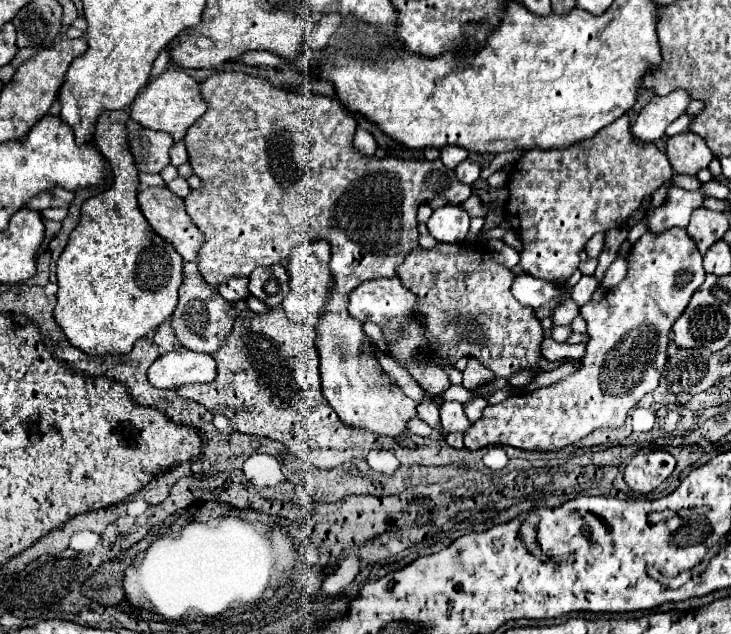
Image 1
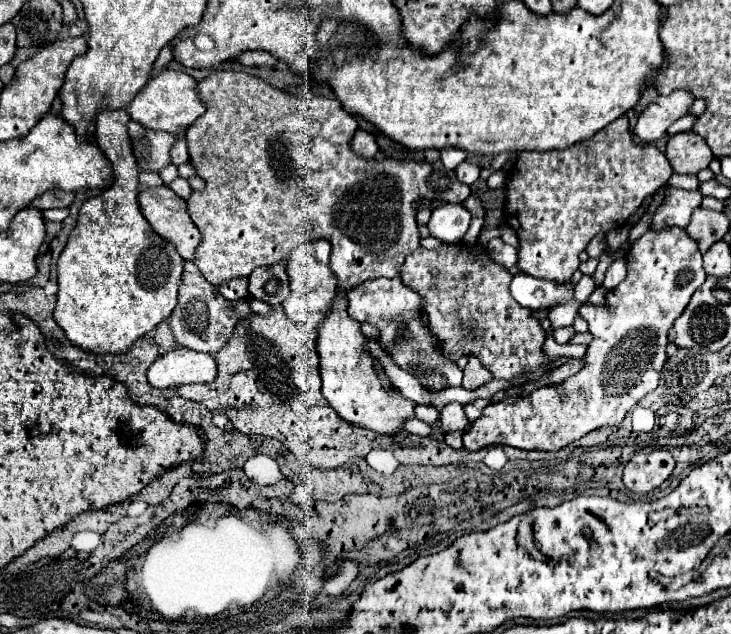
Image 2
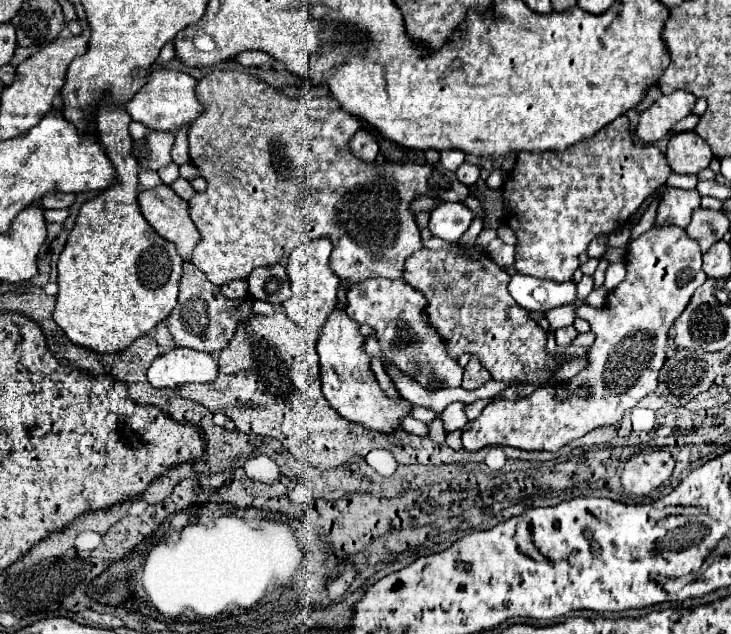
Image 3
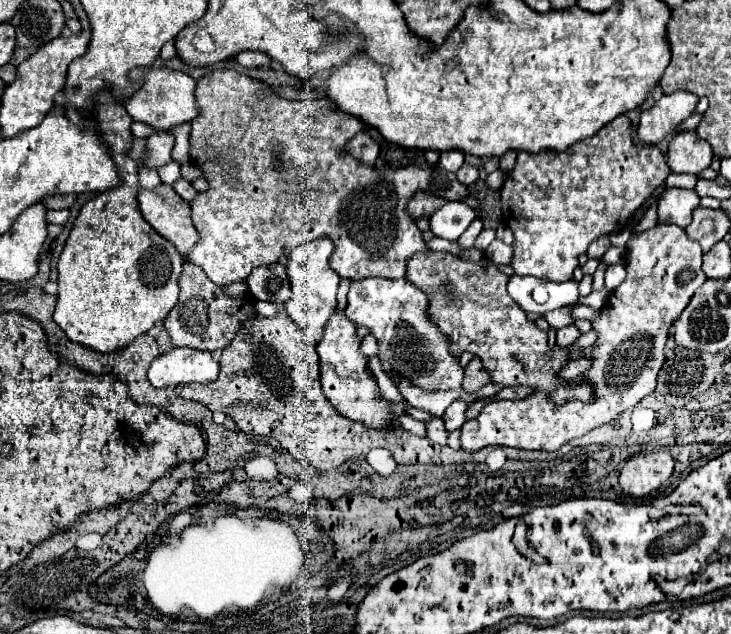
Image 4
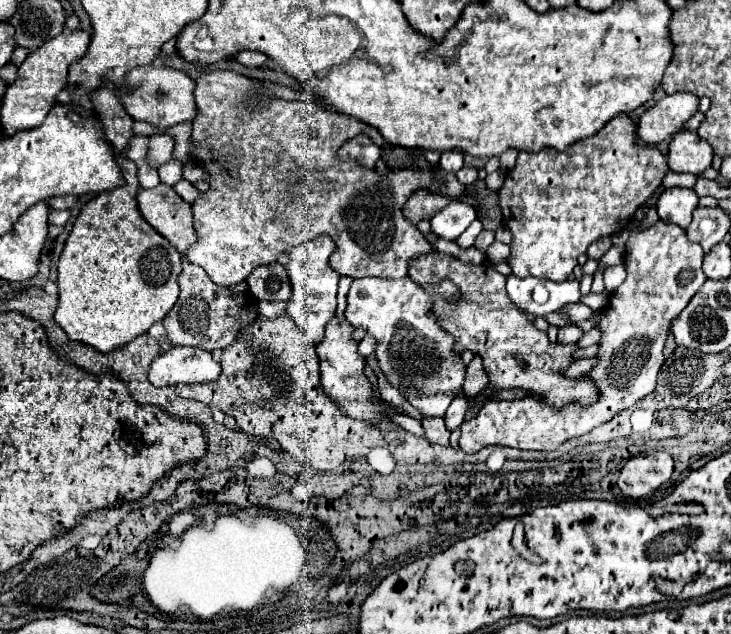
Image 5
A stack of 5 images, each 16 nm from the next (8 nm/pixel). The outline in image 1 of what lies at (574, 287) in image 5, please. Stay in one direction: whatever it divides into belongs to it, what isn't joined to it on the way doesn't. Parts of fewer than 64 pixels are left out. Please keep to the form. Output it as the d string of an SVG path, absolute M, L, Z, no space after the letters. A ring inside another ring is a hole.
M530 274L518 276L512 284L512 292L522 304L532 306L532 308L538 308L544 302L562 294L560 286L556 286L552 282L546 282L546 280L540 280L540 278L534 278Z

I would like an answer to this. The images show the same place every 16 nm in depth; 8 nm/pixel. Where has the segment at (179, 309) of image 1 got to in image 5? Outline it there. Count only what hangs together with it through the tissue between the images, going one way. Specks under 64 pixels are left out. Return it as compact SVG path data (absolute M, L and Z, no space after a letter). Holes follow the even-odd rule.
M186 262L178 284L180 284L178 302L170 310L170 314L162 320L166 334L174 346L192 346L208 352L224 350L228 344L232 344L236 332L240 332L240 326L248 324L250 318L258 316L256 300L250 294L228 296L228 290L208 280L206 272L200 266Z

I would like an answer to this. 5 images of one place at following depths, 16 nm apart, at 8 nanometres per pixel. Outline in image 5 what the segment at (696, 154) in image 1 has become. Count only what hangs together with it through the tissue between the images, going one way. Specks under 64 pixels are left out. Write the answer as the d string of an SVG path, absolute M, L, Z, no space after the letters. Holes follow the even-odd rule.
M682 130L676 132L670 150L668 150L668 166L672 172L690 172L702 174L712 164L712 148L706 140L696 136L696 132Z

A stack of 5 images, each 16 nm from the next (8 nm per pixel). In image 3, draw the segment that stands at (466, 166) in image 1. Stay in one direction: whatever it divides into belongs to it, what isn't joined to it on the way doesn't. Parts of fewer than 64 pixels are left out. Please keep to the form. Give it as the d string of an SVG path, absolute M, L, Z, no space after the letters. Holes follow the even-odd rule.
M464 162L464 164L460 164L460 168L456 170L456 176L458 176L458 180L462 182L462 184L474 184L476 180L478 180L478 176L480 176L480 168L478 166L474 166L474 164L468 164L468 162Z

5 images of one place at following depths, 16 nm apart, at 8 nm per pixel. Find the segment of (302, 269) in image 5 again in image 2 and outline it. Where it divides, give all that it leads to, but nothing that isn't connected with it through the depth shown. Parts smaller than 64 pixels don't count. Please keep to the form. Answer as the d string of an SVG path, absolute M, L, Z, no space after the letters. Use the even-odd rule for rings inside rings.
M314 240L314 242L300 244L296 250L292 250L288 258L288 266L286 266L286 272L290 276L290 296L282 304L284 312L292 322L310 326L314 330L320 324L320 320L326 316L328 306L334 298L334 290L336 290L336 278L332 276L332 270L328 266L330 248L332 246L326 240Z

